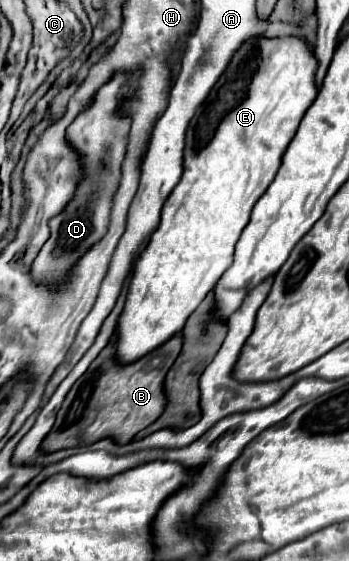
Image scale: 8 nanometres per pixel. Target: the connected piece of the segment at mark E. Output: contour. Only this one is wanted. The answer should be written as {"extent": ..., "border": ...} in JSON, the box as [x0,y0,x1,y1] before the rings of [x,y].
{"extent":[117,35,317,363],"border":[[[295,35],[253,37],[239,47],[203,105],[195,111],[185,135],[183,177],[165,201],[159,227],[135,263],[125,307],[117,319],[117,335],[121,335],[117,355],[121,355],[121,363],[133,363],[133,359],[141,359],[141,355],[161,347],[169,335],[177,335],[177,331],[185,327],[185,319],[189,319],[201,305],[201,299],[205,299],[233,263],[235,243],[249,223],[253,205],[275,179],[289,141],[317,99],[315,73],[317,57],[309,41]]]}

